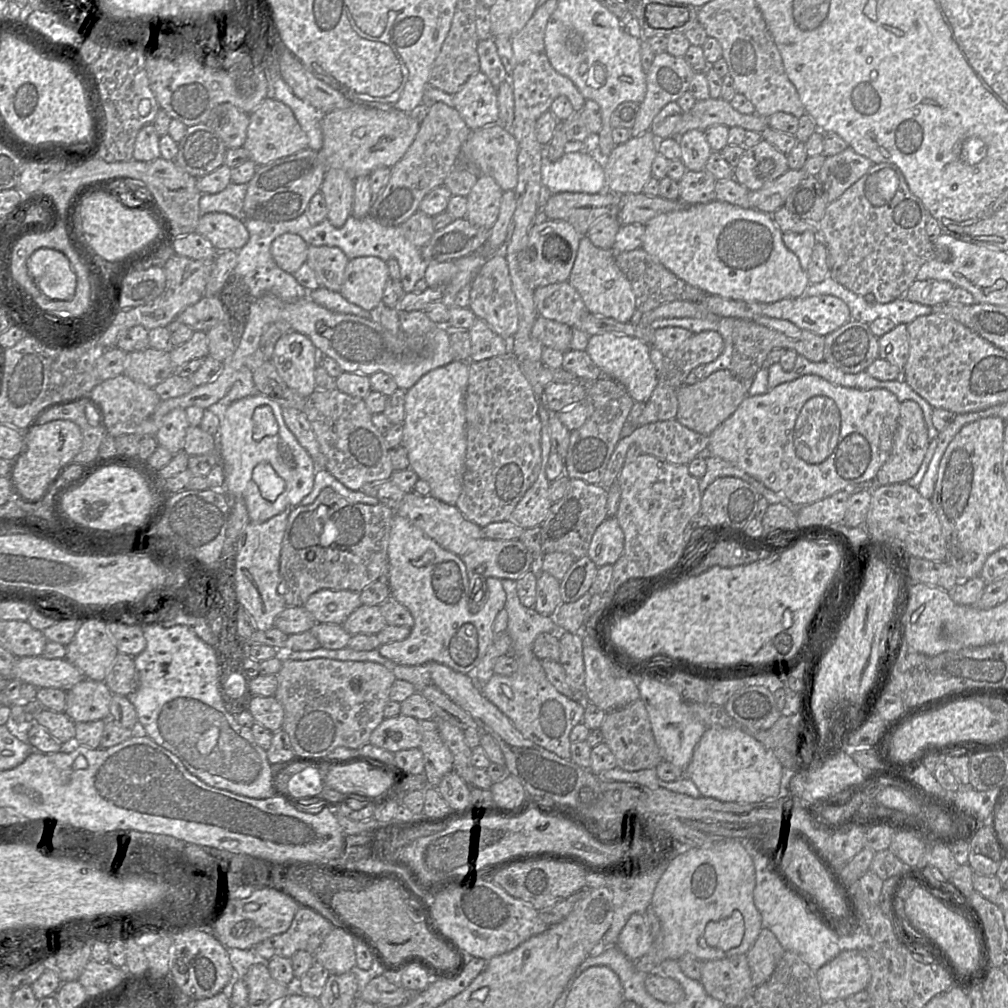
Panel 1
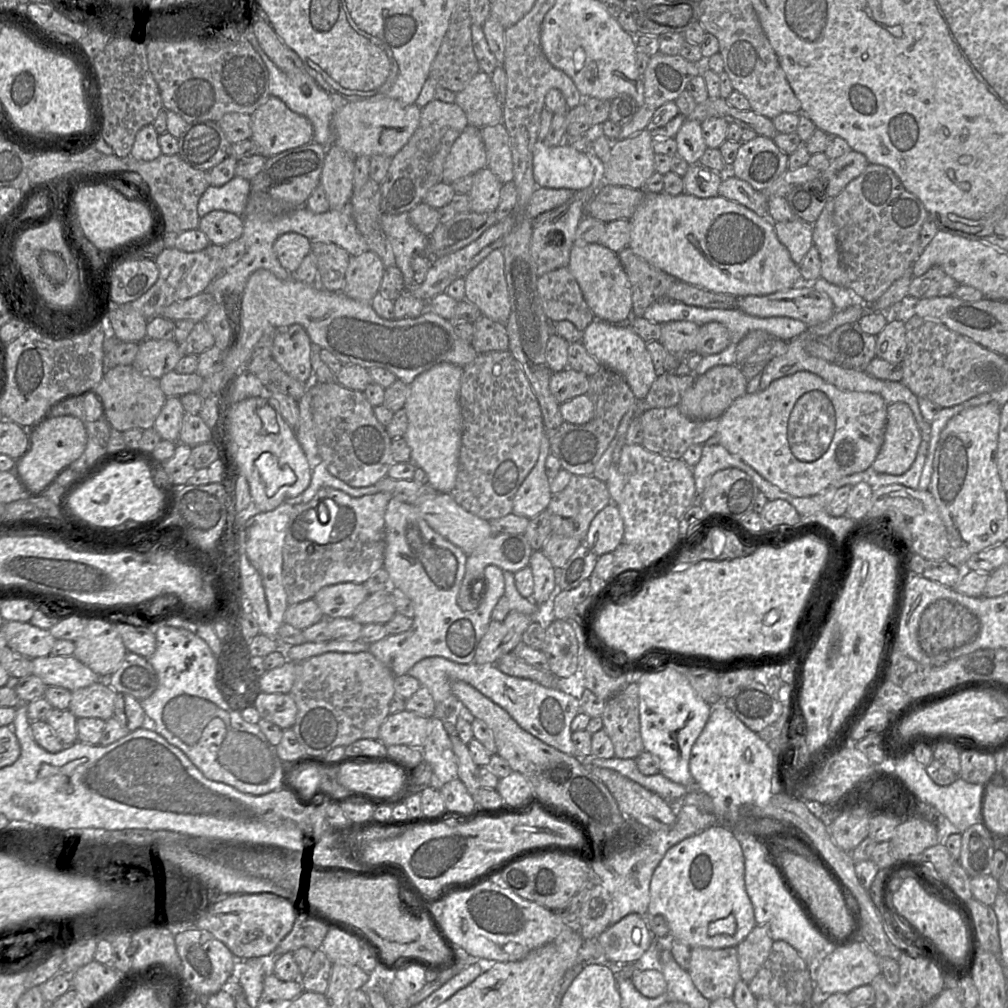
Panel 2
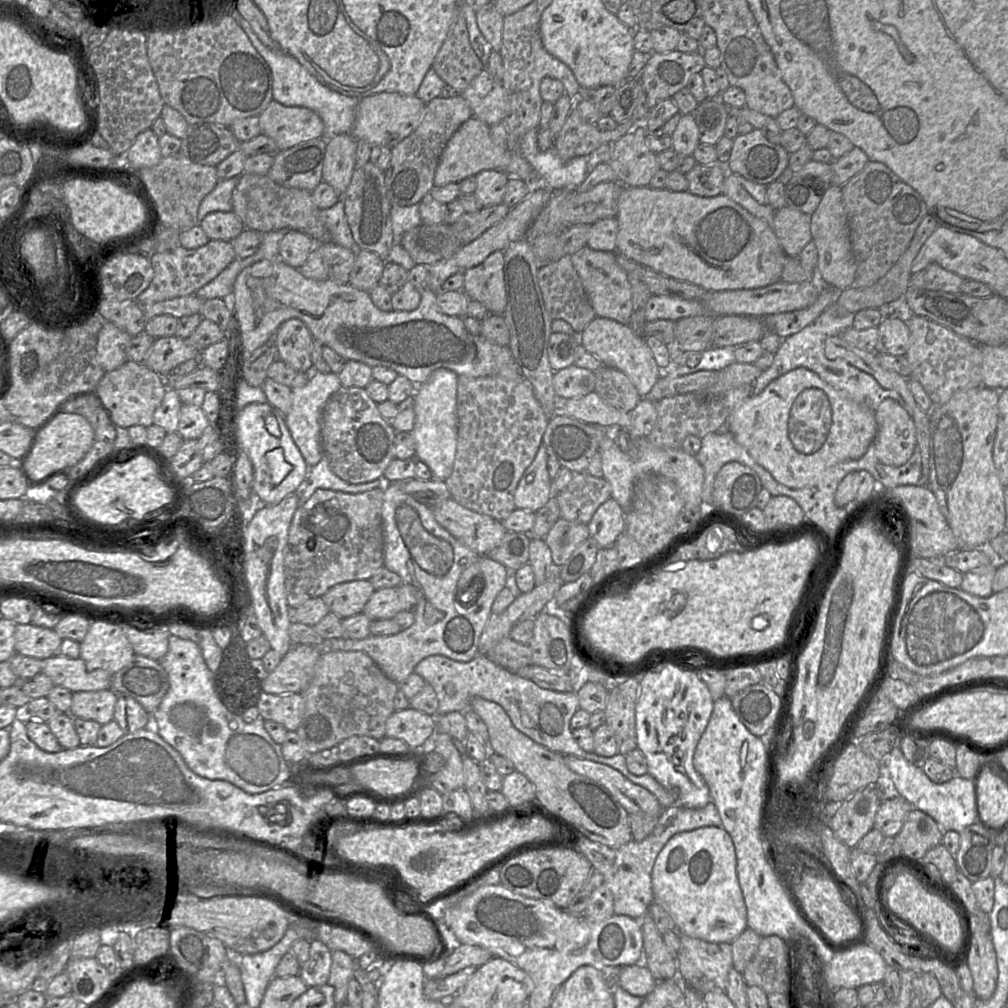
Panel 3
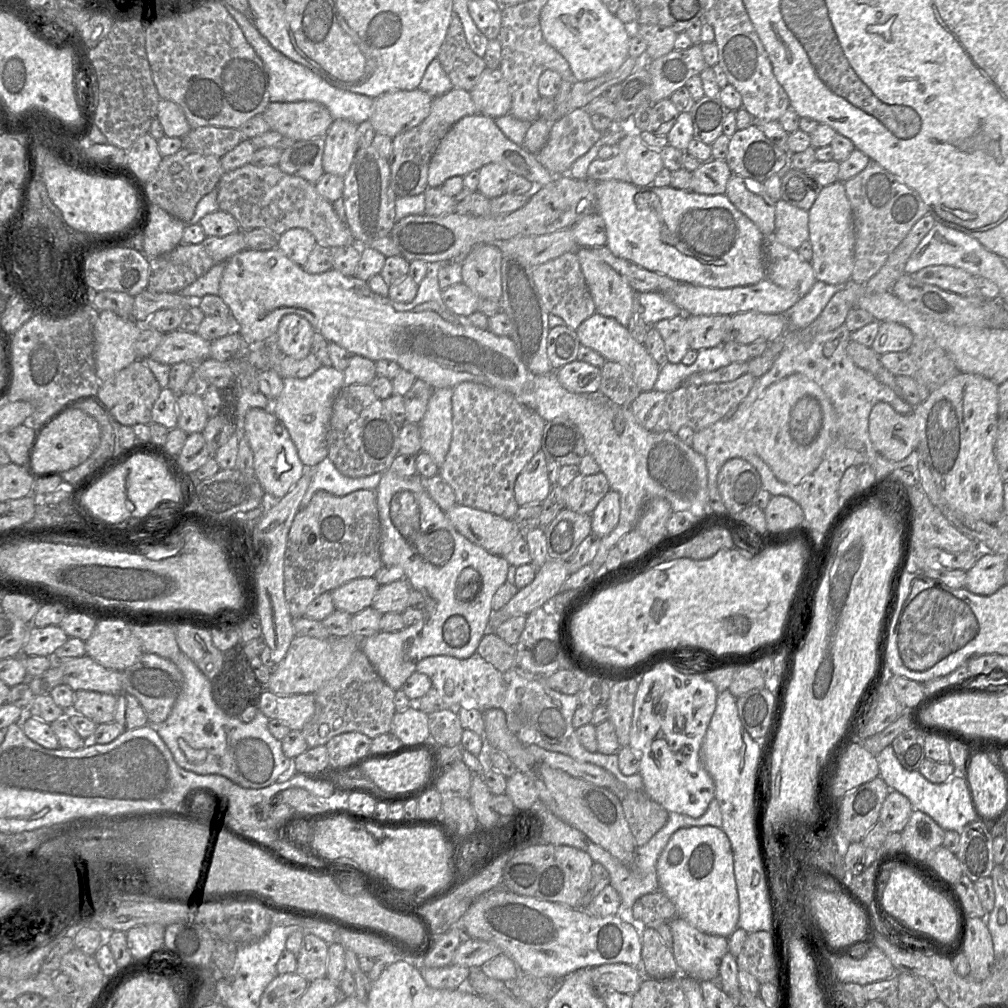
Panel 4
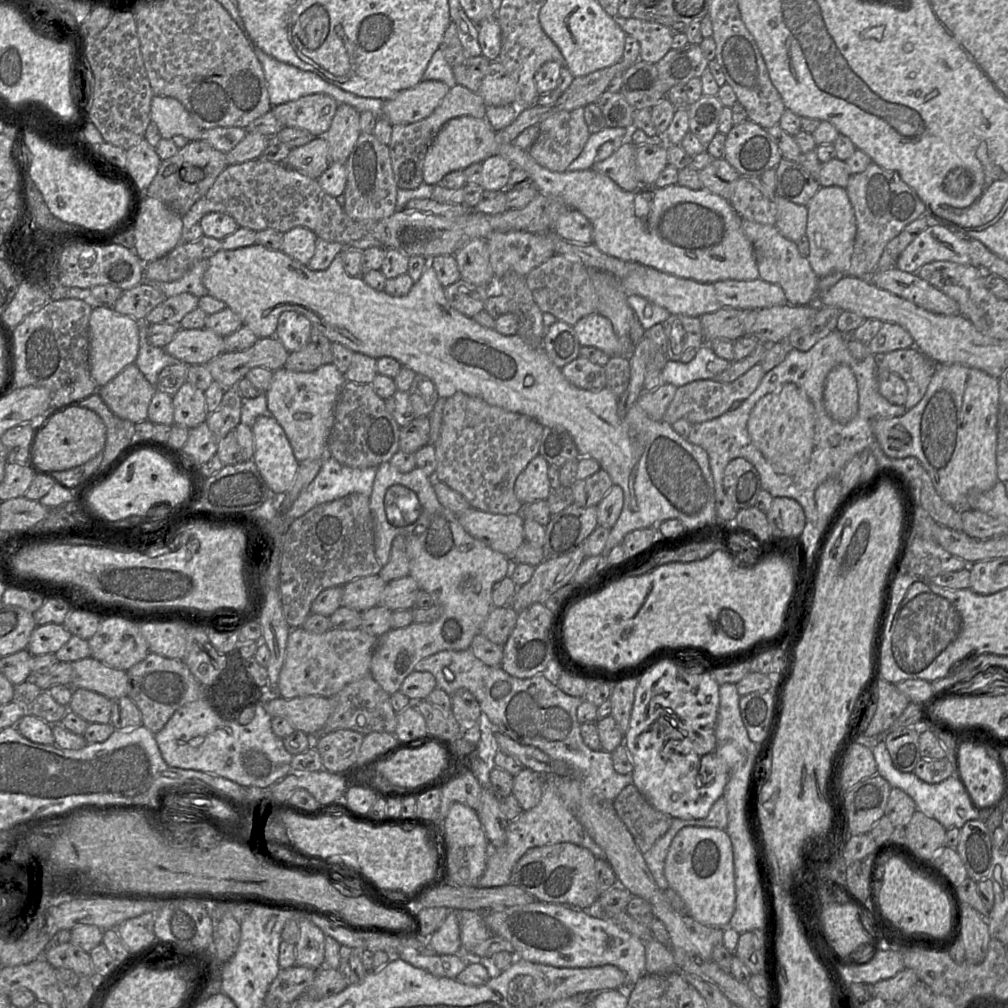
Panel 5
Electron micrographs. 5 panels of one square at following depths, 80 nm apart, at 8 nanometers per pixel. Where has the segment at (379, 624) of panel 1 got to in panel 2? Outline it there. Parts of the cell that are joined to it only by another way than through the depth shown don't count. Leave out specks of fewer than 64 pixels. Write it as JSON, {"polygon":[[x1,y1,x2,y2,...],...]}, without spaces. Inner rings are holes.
{"polygon":[[376,592,368,597,356,608,352,619,361,625,386,624,396,614,390,593]]}

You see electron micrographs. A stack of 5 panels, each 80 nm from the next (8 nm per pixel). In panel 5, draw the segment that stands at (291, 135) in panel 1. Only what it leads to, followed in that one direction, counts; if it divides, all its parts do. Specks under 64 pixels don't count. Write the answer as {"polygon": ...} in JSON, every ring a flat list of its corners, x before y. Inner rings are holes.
{"polygon":[[319,93,273,106,271,111,283,127,304,129,315,137,323,137,331,125,337,106,332,97]]}

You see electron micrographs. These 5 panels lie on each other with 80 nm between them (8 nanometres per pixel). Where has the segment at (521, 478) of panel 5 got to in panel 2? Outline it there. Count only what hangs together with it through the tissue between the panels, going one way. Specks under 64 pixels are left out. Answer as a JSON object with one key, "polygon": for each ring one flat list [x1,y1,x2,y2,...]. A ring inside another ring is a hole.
{"polygon":[[545,429,545,434,543,435,540,443,540,451,539,451,539,456,537,459,537,462,533,469,530,471,530,473,527,475,525,480,522,482,521,486,519,487,518,491,516,492,514,499,513,499,513,513,517,515,524,516,528,519,532,519,538,514,540,514,542,511,546,510,548,507,548,504,553,496,551,490,550,490,550,481,549,478,546,475,545,472,545,462,546,458,550,453,550,447,549,447,549,438,546,434,546,429]]}

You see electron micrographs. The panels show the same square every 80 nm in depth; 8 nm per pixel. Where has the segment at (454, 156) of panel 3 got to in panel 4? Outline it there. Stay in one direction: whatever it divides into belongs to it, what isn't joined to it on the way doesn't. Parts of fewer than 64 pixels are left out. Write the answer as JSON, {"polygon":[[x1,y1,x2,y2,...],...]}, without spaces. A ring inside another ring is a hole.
{"polygon":[[477,113,461,118,441,140,429,164,428,187,440,187,448,178,464,177,489,163,505,166,510,173,523,176,535,187,548,185,556,178,537,161,535,155,508,139,497,127,493,118]]}

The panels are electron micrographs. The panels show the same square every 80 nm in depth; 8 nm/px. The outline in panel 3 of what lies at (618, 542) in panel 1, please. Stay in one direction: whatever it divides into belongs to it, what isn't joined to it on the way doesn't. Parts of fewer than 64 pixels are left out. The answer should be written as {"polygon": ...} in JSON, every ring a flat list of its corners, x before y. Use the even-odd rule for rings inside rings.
{"polygon":[[610,497,595,511,588,523,589,538,593,539,599,548,605,549,615,544,619,536,625,532,625,511,616,500]]}

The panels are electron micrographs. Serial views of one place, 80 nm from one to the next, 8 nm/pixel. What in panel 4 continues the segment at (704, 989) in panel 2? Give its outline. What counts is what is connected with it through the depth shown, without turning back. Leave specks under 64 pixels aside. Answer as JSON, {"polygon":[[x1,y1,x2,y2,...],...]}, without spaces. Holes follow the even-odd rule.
{"polygon":[[679,917,668,925,680,973,697,981,717,980,720,962,728,952,727,938,703,933]]}

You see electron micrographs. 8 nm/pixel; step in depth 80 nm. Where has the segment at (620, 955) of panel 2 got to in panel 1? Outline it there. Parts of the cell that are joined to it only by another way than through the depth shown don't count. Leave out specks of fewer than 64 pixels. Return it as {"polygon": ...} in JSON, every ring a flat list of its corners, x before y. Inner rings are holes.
{"polygon":[[633,913,623,927,616,947,631,961,644,956,653,943,649,927,642,913]]}

